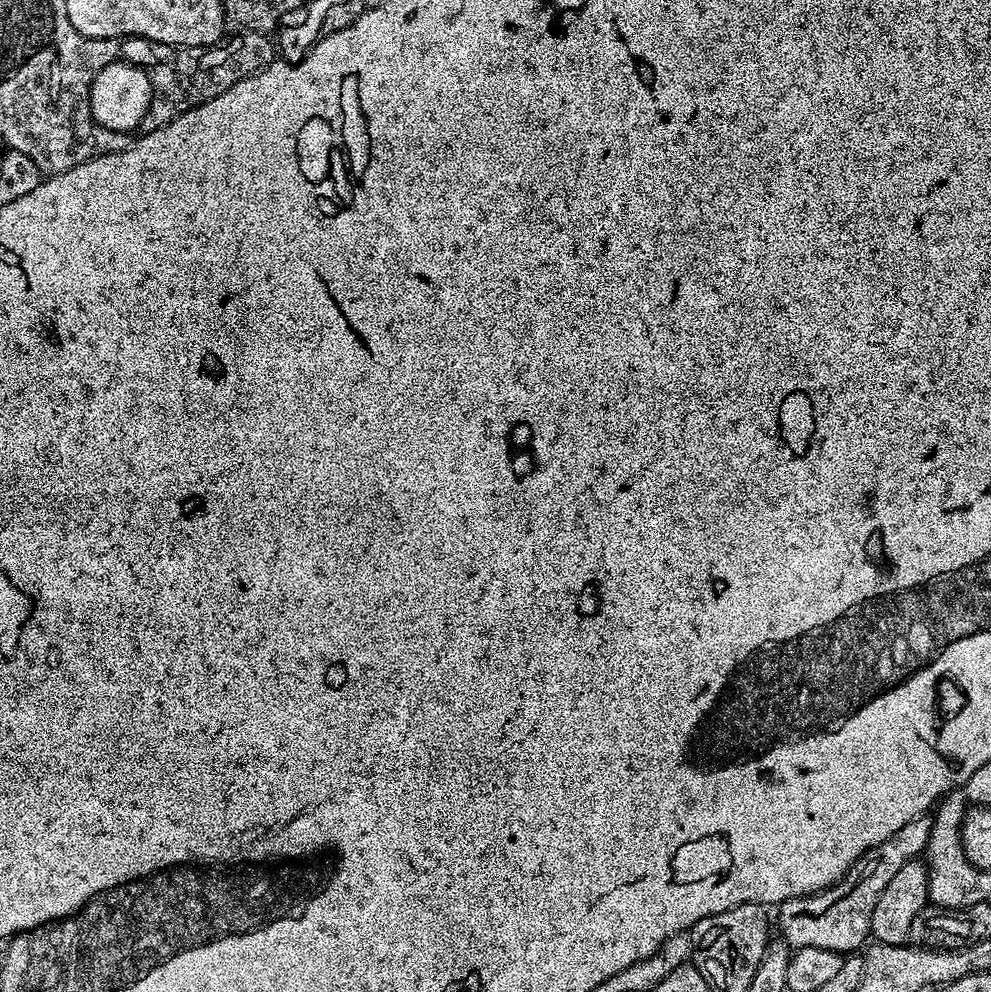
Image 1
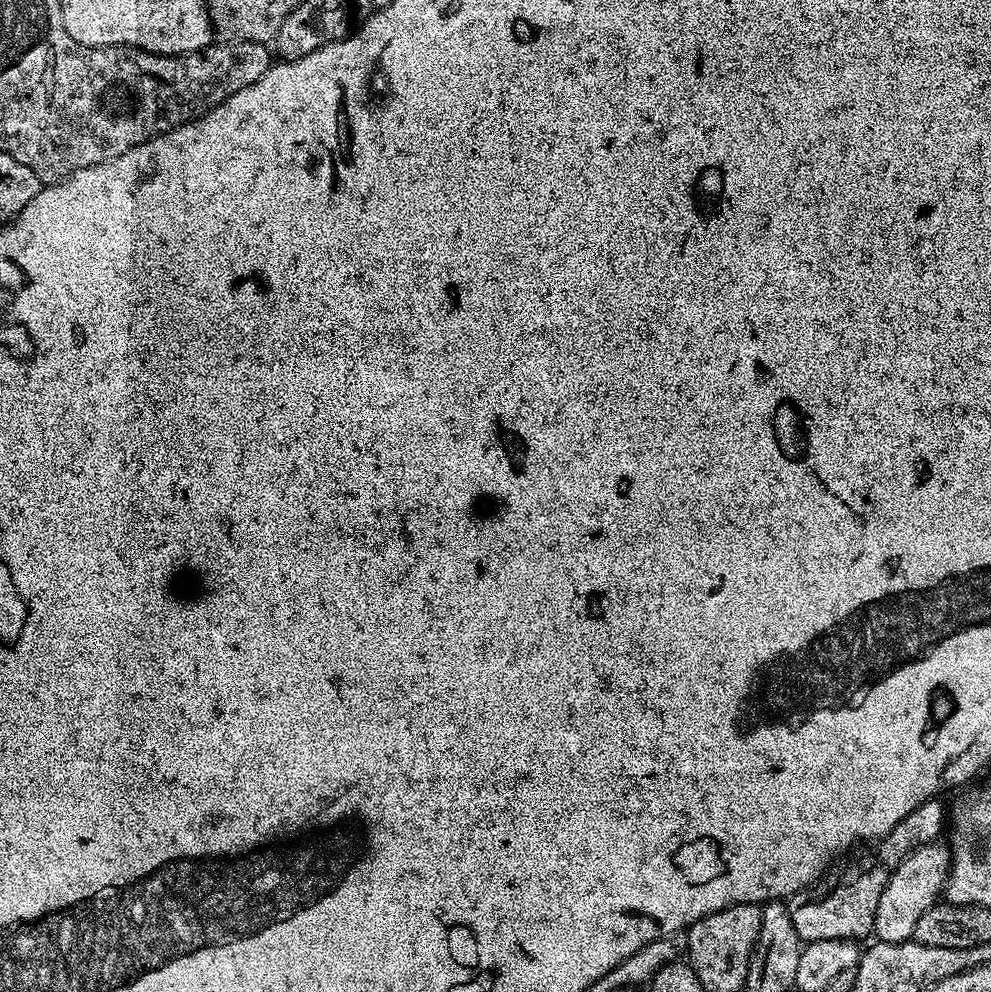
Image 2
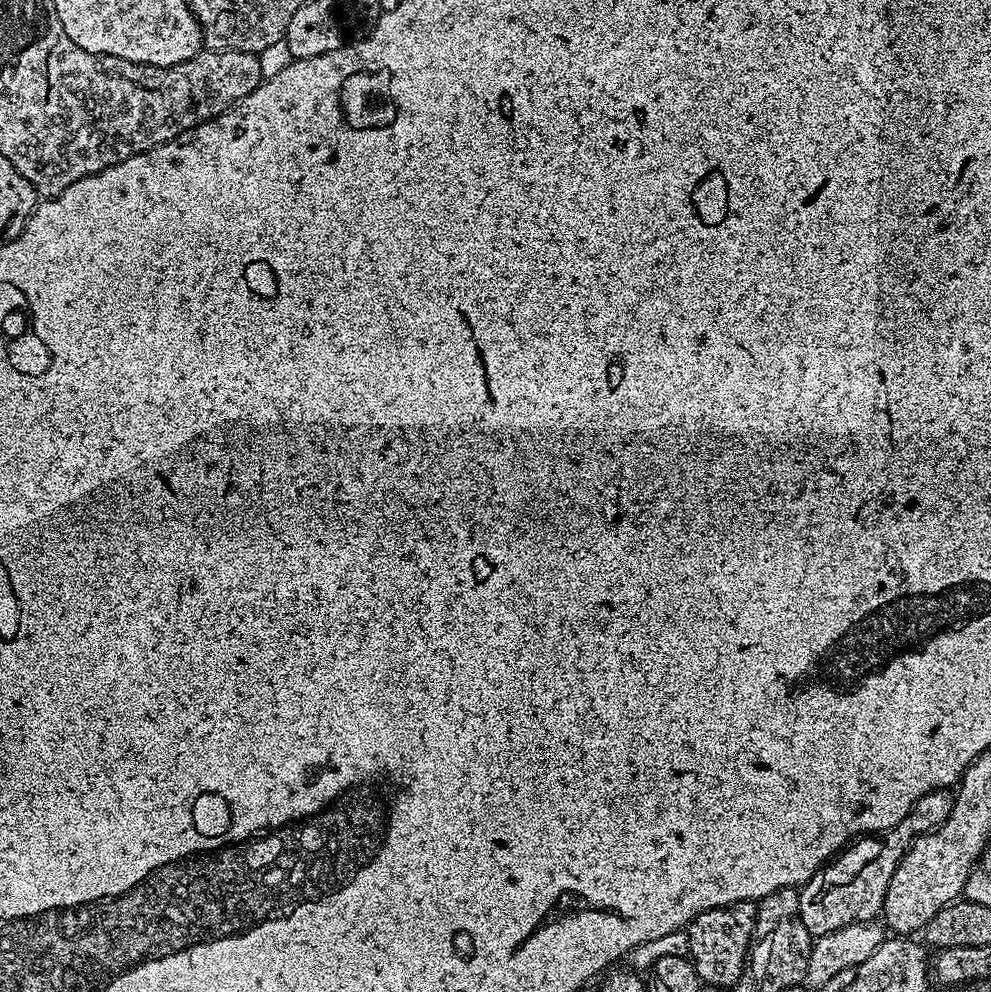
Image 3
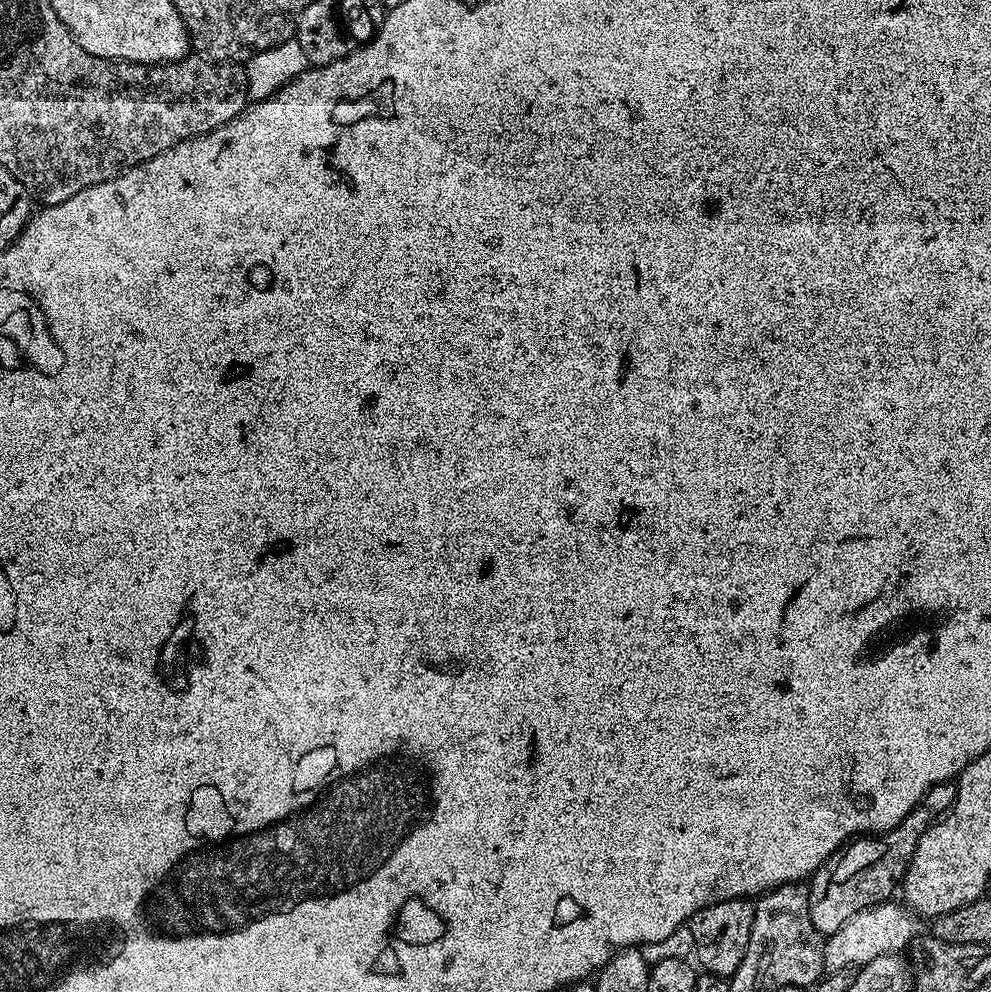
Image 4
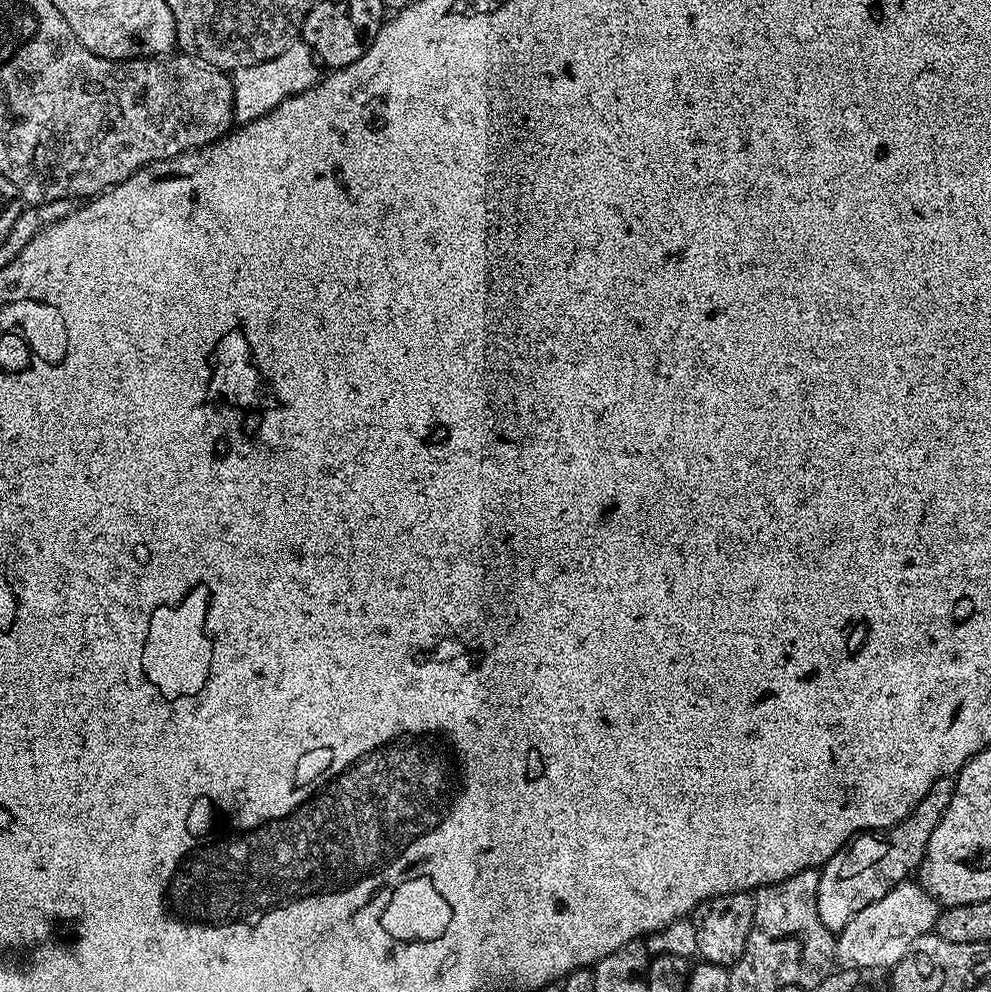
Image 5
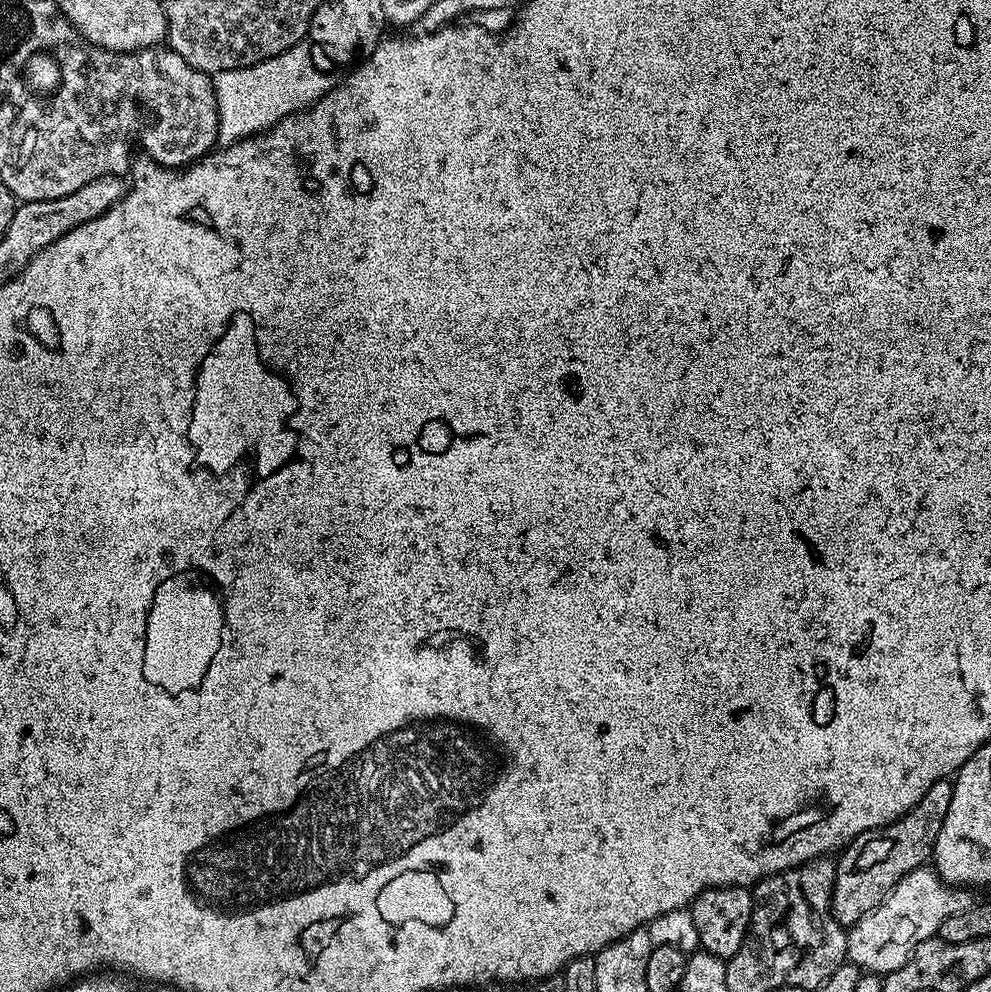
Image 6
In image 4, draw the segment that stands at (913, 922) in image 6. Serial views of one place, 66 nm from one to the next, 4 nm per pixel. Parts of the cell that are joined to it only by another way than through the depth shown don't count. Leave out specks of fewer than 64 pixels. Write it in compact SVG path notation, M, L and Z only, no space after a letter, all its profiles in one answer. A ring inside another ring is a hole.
M885 902L866 910L858 910L854 918L846 918L842 927L830 933L824 941L825 973L837 972L843 968L855 970L866 962L874 962L874 958L882 958L891 952L899 953L911 945L914 939L913 913L903 903L892 903Z

